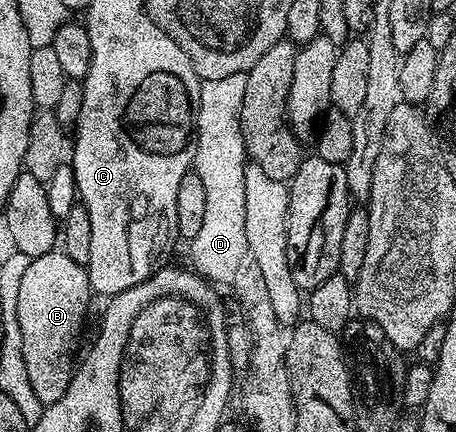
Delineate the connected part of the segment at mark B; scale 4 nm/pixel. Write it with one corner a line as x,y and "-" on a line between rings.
61,250
32,258
29,270
25,270
25,275
21,277
21,286
17,290
17,318
21,325
21,343
25,349
25,370
29,370
29,382
33,382
33,390
45,406
57,402
57,398
61,398
61,394
69,390
73,375
71,355
79,344
79,335
83,332
91,299
93,293
86,267
73,262
73,258
69,258

